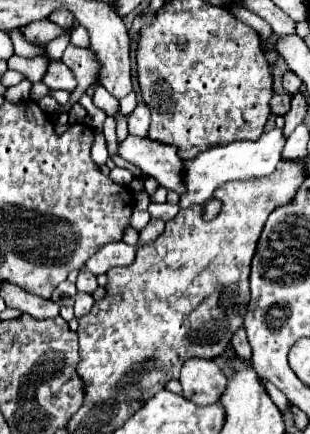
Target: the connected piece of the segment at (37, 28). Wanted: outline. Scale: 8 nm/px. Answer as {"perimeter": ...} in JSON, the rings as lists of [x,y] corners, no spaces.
{"perimeter":[[[43,19],[43,21],[35,21],[27,27],[21,27],[21,31],[29,43],[45,47],[51,39],[55,39],[59,33],[63,33],[63,27],[55,25],[49,19]]]}

